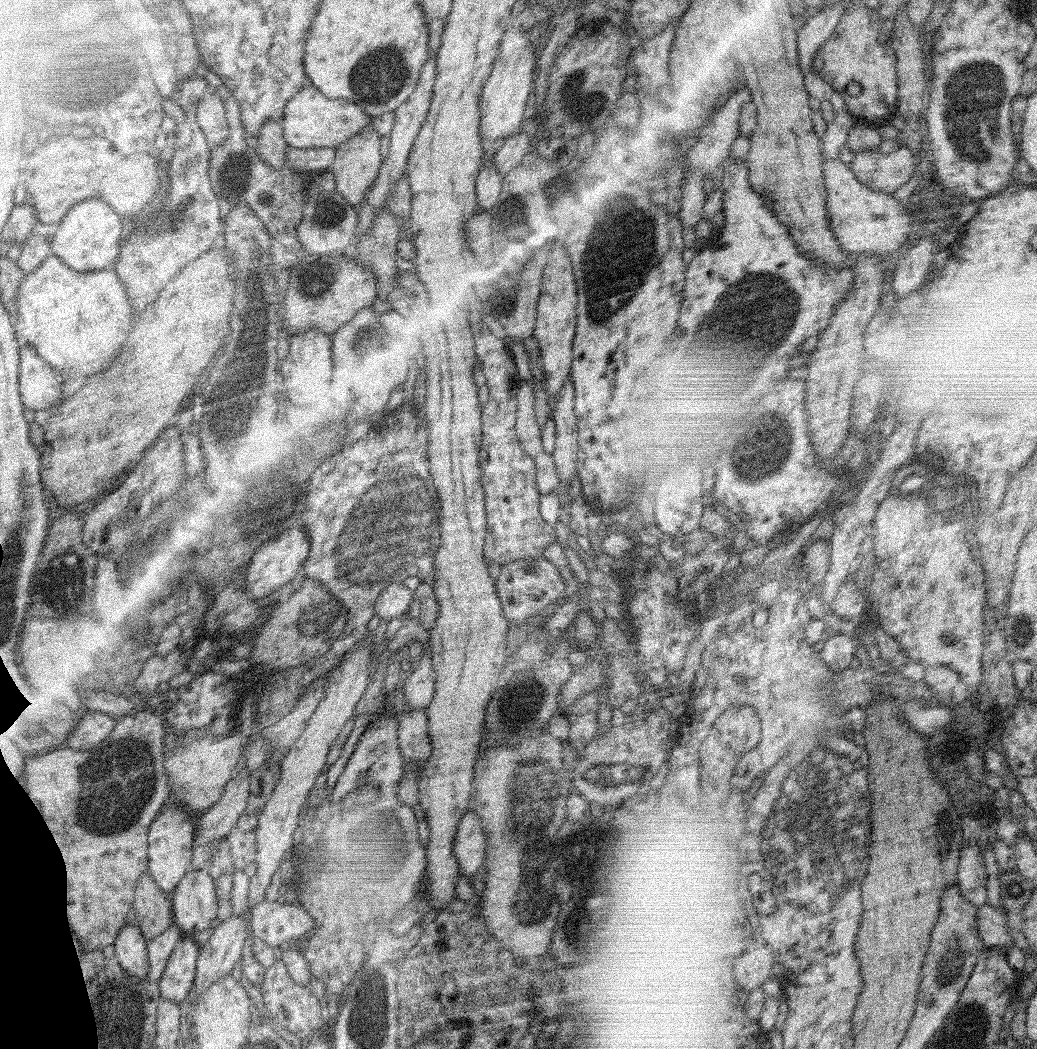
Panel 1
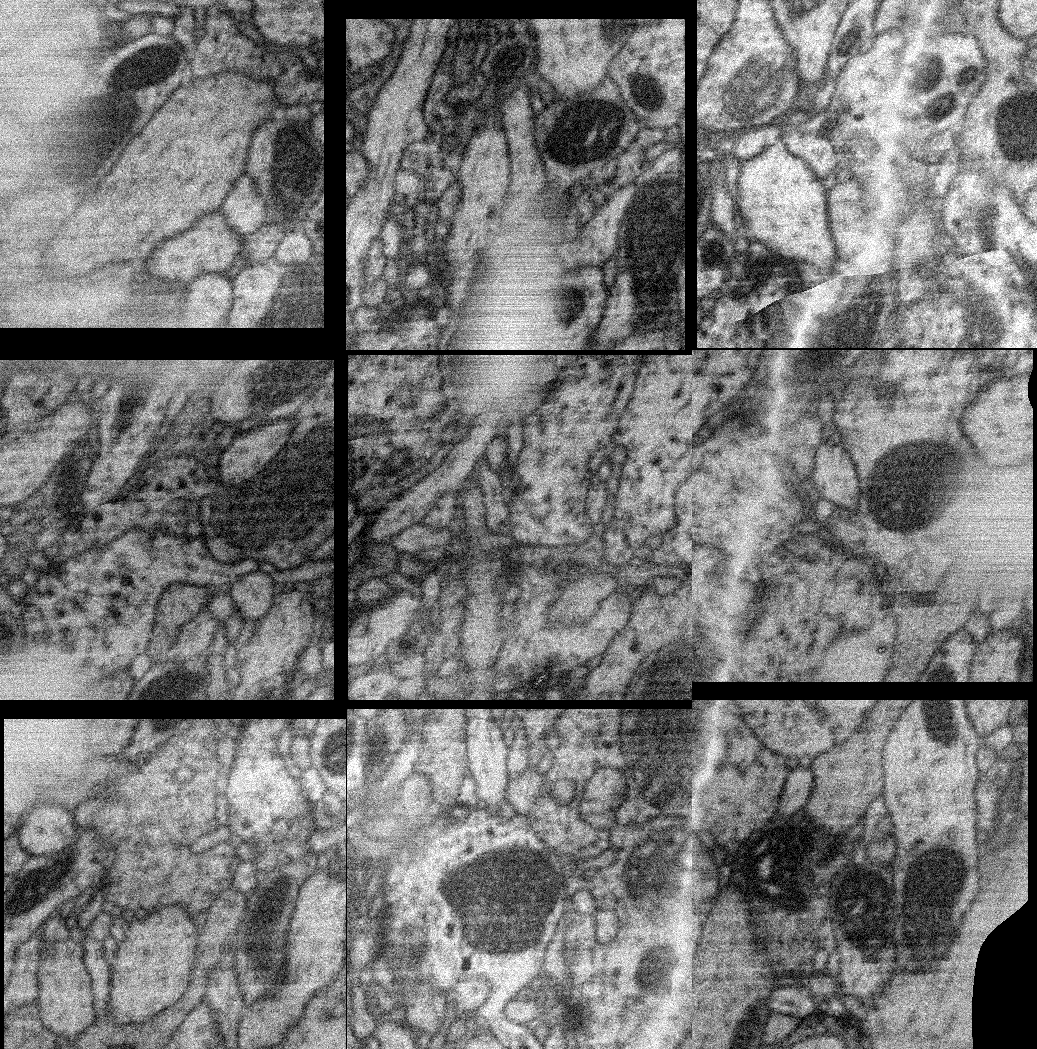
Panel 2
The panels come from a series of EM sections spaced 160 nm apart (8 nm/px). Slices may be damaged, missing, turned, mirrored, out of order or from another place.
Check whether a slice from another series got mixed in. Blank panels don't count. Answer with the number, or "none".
none

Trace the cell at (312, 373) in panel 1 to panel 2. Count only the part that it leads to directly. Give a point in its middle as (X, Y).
(207, 299)

